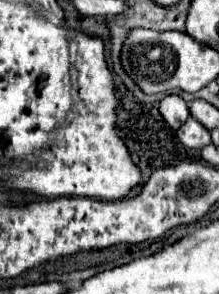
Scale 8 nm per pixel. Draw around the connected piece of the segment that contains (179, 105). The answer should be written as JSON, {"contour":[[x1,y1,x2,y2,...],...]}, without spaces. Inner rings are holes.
{"contour":[[169,94,159,102,159,112,163,114,165,122,177,130,187,118,189,118,189,108,185,104,185,100,177,94]]}

